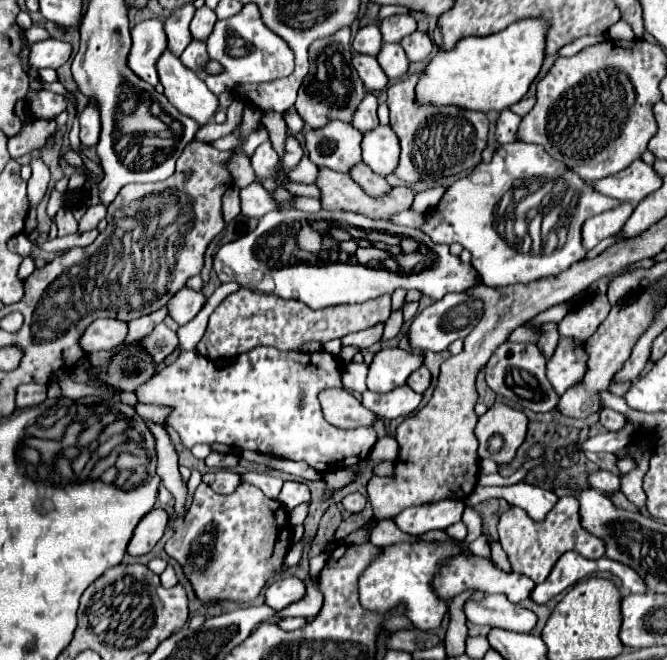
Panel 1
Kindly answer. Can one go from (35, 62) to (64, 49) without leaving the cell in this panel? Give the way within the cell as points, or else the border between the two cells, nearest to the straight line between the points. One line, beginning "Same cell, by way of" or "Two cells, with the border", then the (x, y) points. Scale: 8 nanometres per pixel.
Same cell, by way of (47, 60)

